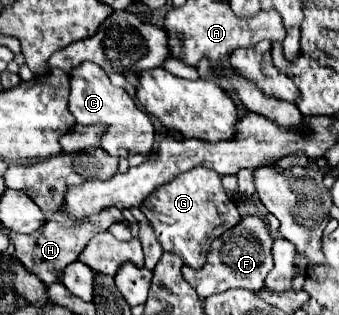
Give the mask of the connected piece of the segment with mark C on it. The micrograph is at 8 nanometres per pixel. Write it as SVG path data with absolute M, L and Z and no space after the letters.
M79 64L69 74L71 94L69 94L69 112L75 116L77 124L105 124L101 136L101 148L109 156L129 158L133 154L151 154L155 128L147 112L143 112L135 100L119 86L113 86L103 68L97 64Z

